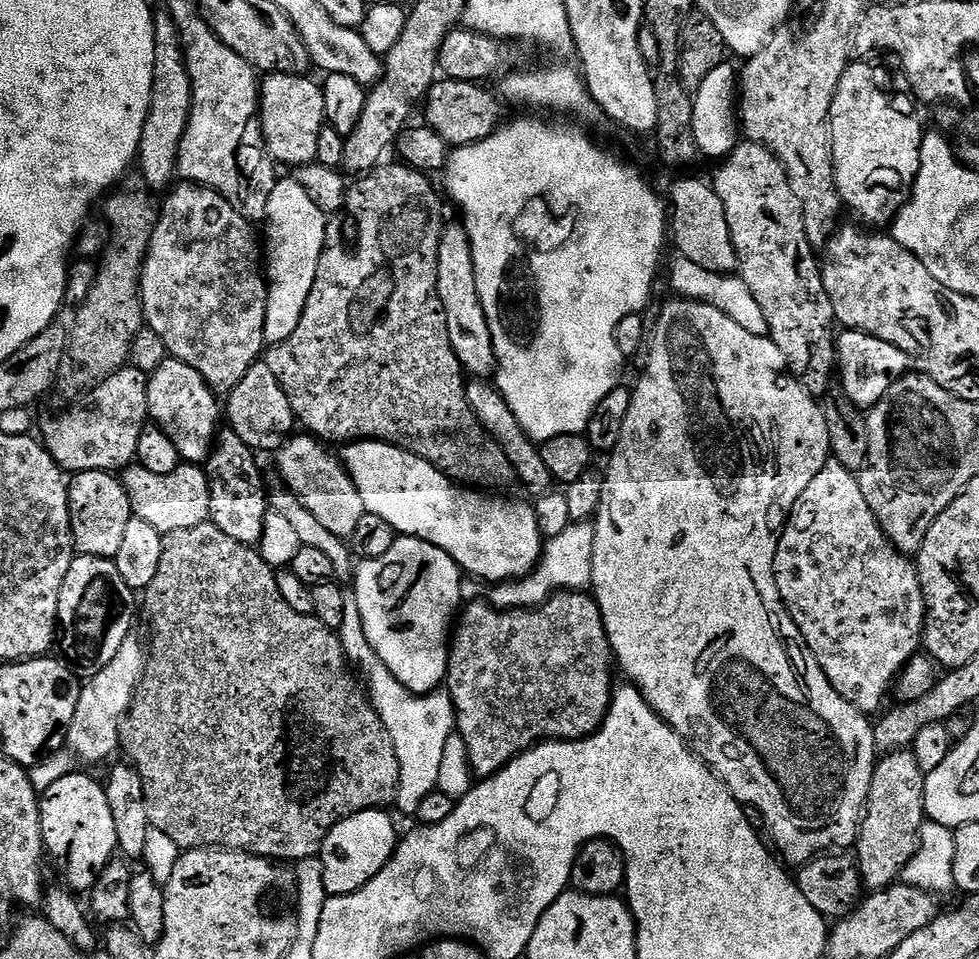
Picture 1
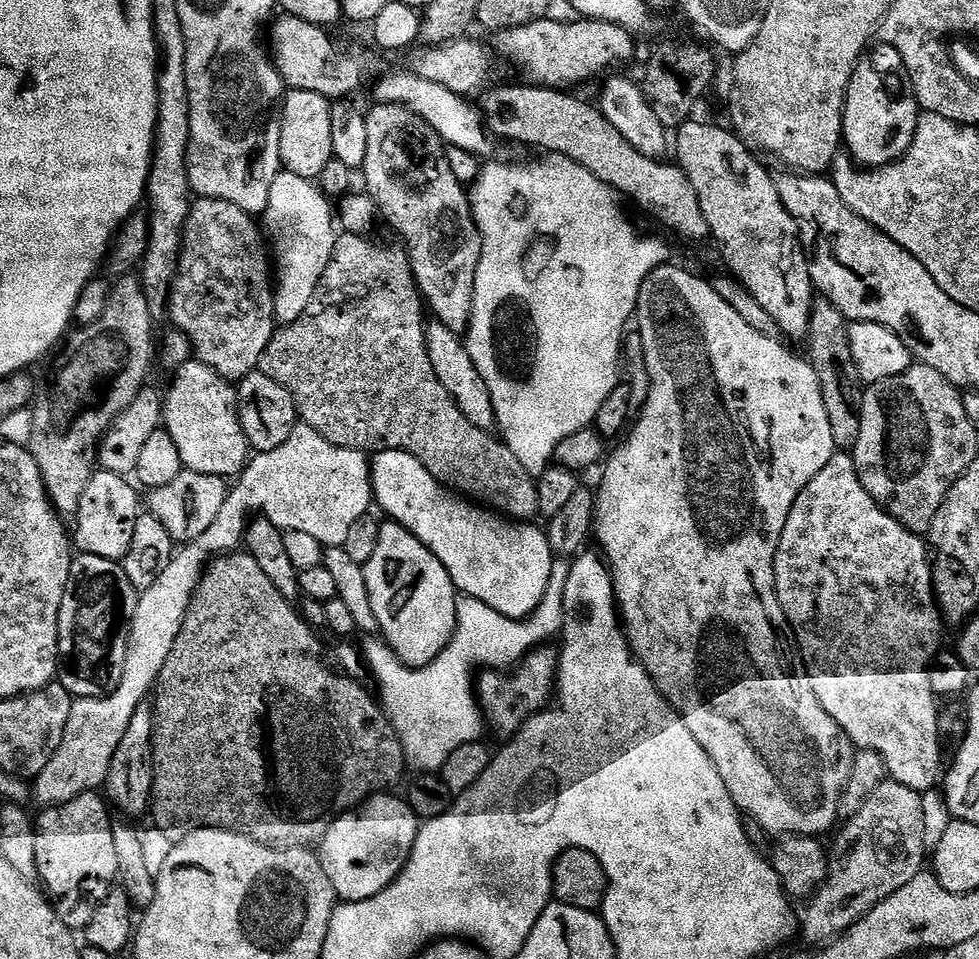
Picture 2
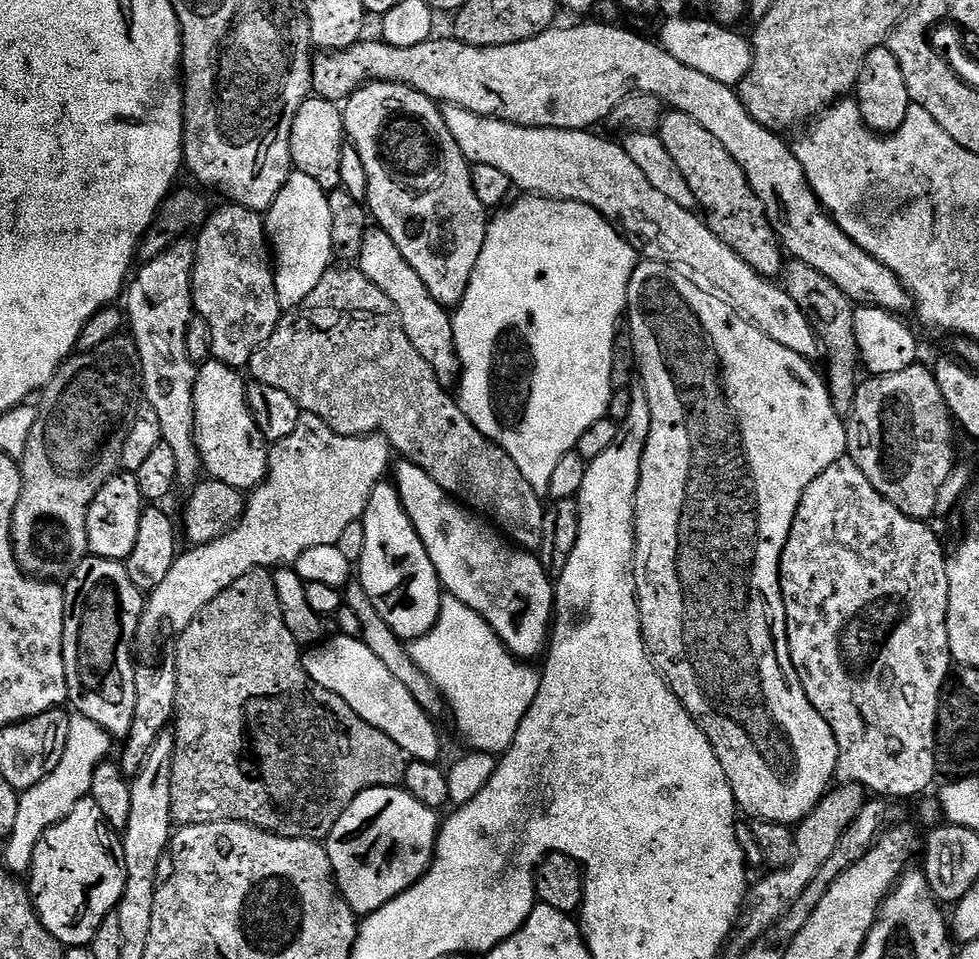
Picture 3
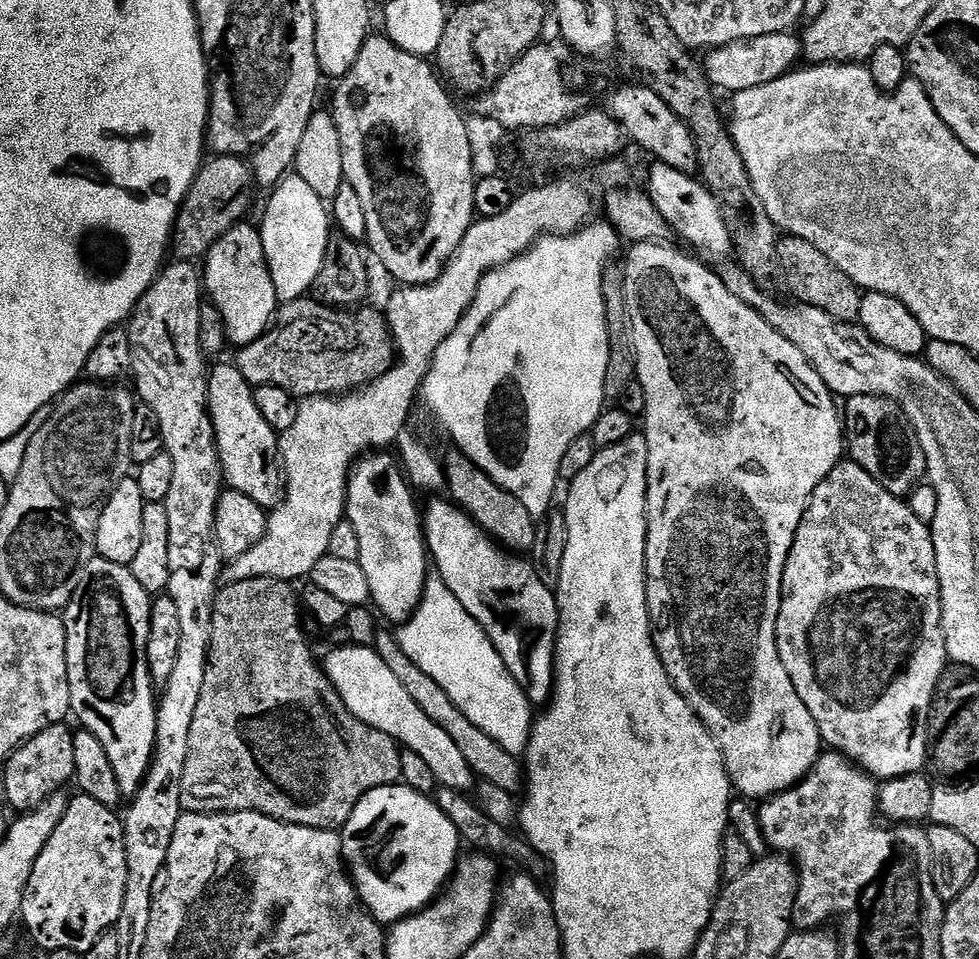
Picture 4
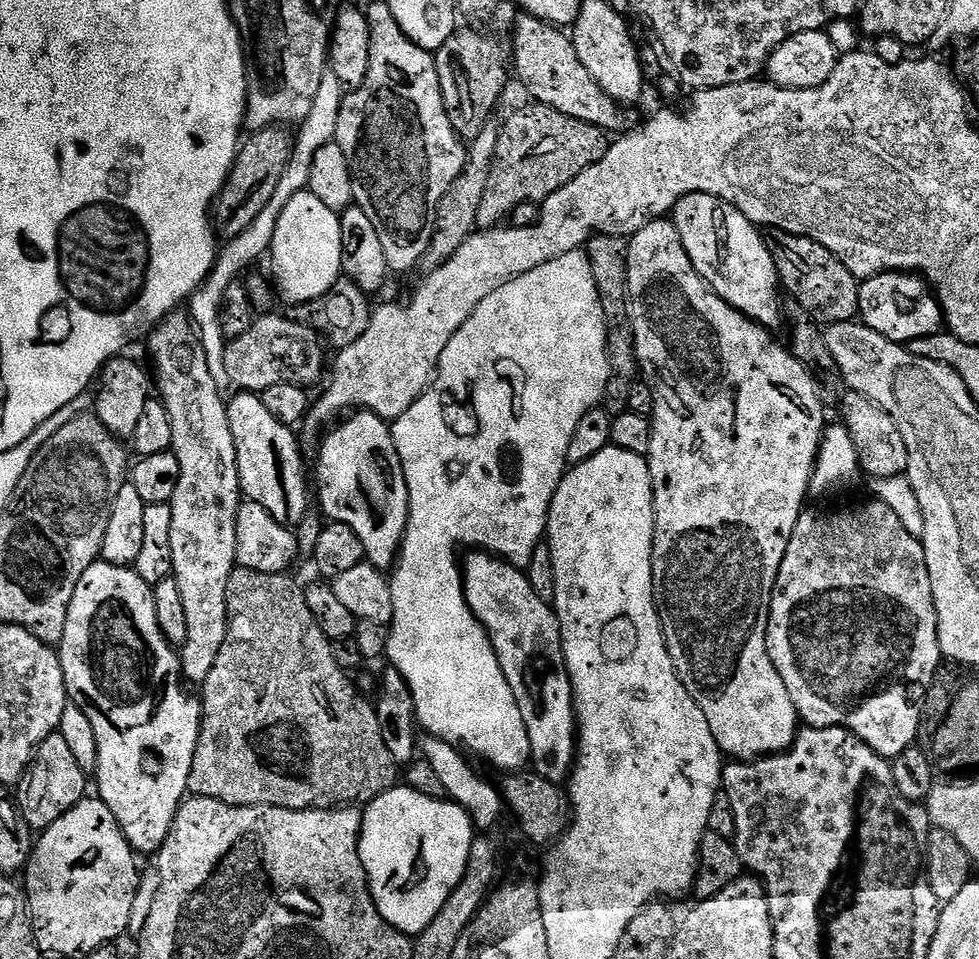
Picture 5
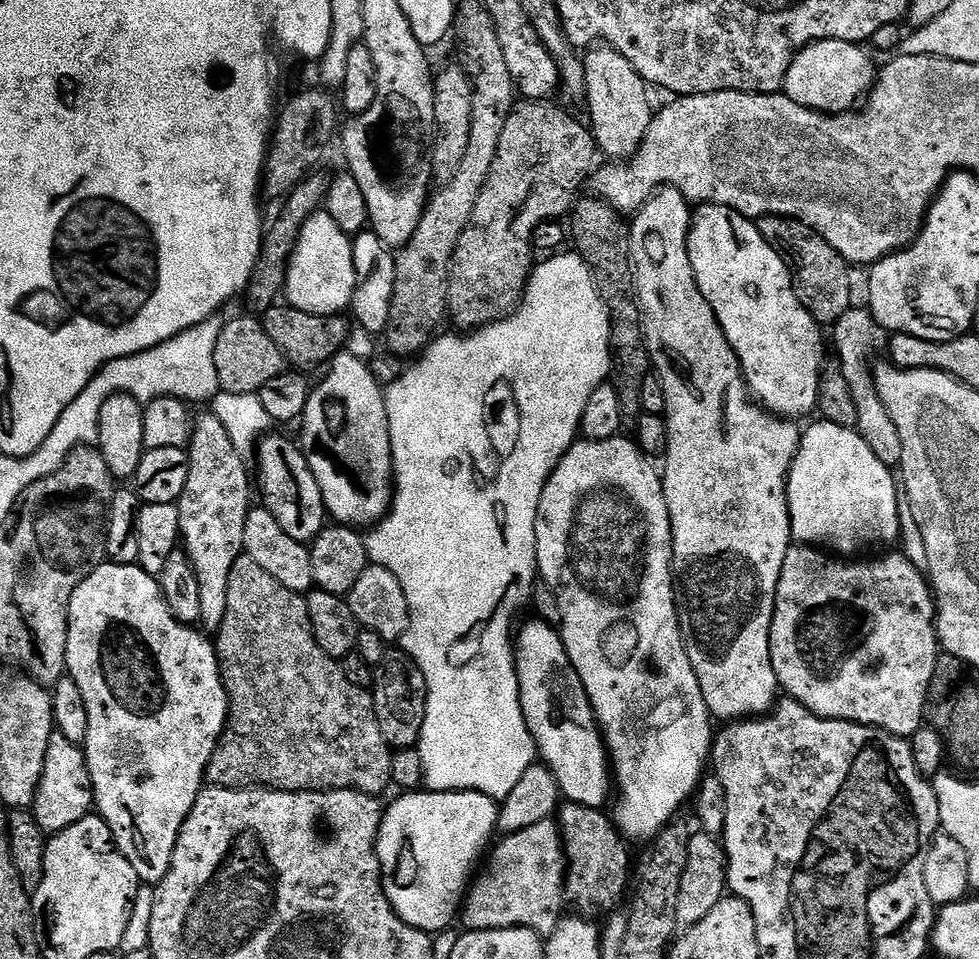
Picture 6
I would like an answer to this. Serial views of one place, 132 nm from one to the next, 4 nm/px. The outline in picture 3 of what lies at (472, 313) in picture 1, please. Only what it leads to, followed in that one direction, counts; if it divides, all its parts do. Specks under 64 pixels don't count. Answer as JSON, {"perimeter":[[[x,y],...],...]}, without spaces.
{"perimeter":[[[373,82],[364,85],[347,100],[343,101],[342,111],[344,113],[344,134],[350,141],[351,147],[358,150],[358,158],[362,158],[362,166],[366,168],[366,178],[368,179],[368,198],[366,207],[374,221],[375,227],[382,229],[394,240],[394,246],[402,252],[402,258],[414,268],[414,274],[426,282],[426,290],[443,308],[455,309],[456,305],[462,302],[466,294],[466,286],[470,286],[470,278],[474,274],[474,266],[478,266],[478,254],[482,254],[482,246],[486,242],[488,233],[489,217],[486,215],[485,206],[474,196],[474,188],[471,186],[470,165],[462,150],[458,150],[458,142],[446,130],[446,122],[441,105],[435,100],[431,100],[426,94],[414,90],[405,84],[391,84],[390,82]]]}

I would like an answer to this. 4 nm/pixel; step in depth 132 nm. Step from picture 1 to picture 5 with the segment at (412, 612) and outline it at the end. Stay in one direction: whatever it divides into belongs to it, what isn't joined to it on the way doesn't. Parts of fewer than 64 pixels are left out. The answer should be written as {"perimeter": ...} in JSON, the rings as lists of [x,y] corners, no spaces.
{"perimeter":[[[360,410],[340,423],[331,429],[316,456],[314,484],[320,487],[319,511],[328,515],[329,521],[350,526],[358,534],[367,563],[391,569],[408,528],[408,487],[389,421]]]}

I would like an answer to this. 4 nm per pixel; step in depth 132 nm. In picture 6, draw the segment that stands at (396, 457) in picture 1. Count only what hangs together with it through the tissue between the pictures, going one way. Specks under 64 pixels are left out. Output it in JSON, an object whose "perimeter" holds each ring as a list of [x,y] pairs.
{"perimeter":[[[531,619],[524,625],[521,623],[514,636],[520,705],[526,718],[526,726],[536,744],[539,759],[552,771],[558,782],[561,797],[569,804],[603,809],[608,795],[613,795],[614,792],[614,777],[608,759],[608,747],[604,744],[604,733],[600,731],[600,723],[590,706],[590,698],[582,686],[582,678],[578,678],[578,670],[574,670],[566,654],[564,639],[559,631],[545,620]]]}

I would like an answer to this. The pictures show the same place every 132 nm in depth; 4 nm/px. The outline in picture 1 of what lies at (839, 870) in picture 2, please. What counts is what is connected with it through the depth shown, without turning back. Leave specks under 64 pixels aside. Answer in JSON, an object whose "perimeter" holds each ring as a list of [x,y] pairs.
{"perimeter":[[[915,751],[885,755],[879,761],[870,782],[868,804],[860,822],[860,834],[854,845],[854,859],[863,887],[868,890],[890,888],[901,879],[903,868],[919,848],[920,827],[924,815],[924,778]]]}

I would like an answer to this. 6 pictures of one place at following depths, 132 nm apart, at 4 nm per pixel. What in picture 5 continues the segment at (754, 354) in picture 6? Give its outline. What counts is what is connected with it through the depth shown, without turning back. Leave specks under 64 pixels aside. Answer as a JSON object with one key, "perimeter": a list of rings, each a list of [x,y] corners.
{"perimeter":[[[688,192],[677,201],[670,213],[672,225],[678,230],[678,238],[682,238],[682,246],[692,263],[692,269],[707,282],[734,310],[749,316],[755,324],[761,324],[769,330],[776,330],[782,324],[782,304],[776,301],[776,291],[781,291],[780,277],[776,274],[774,258],[770,254],[765,237],[757,225],[752,224],[734,206],[725,200],[719,200],[710,194]]]}

